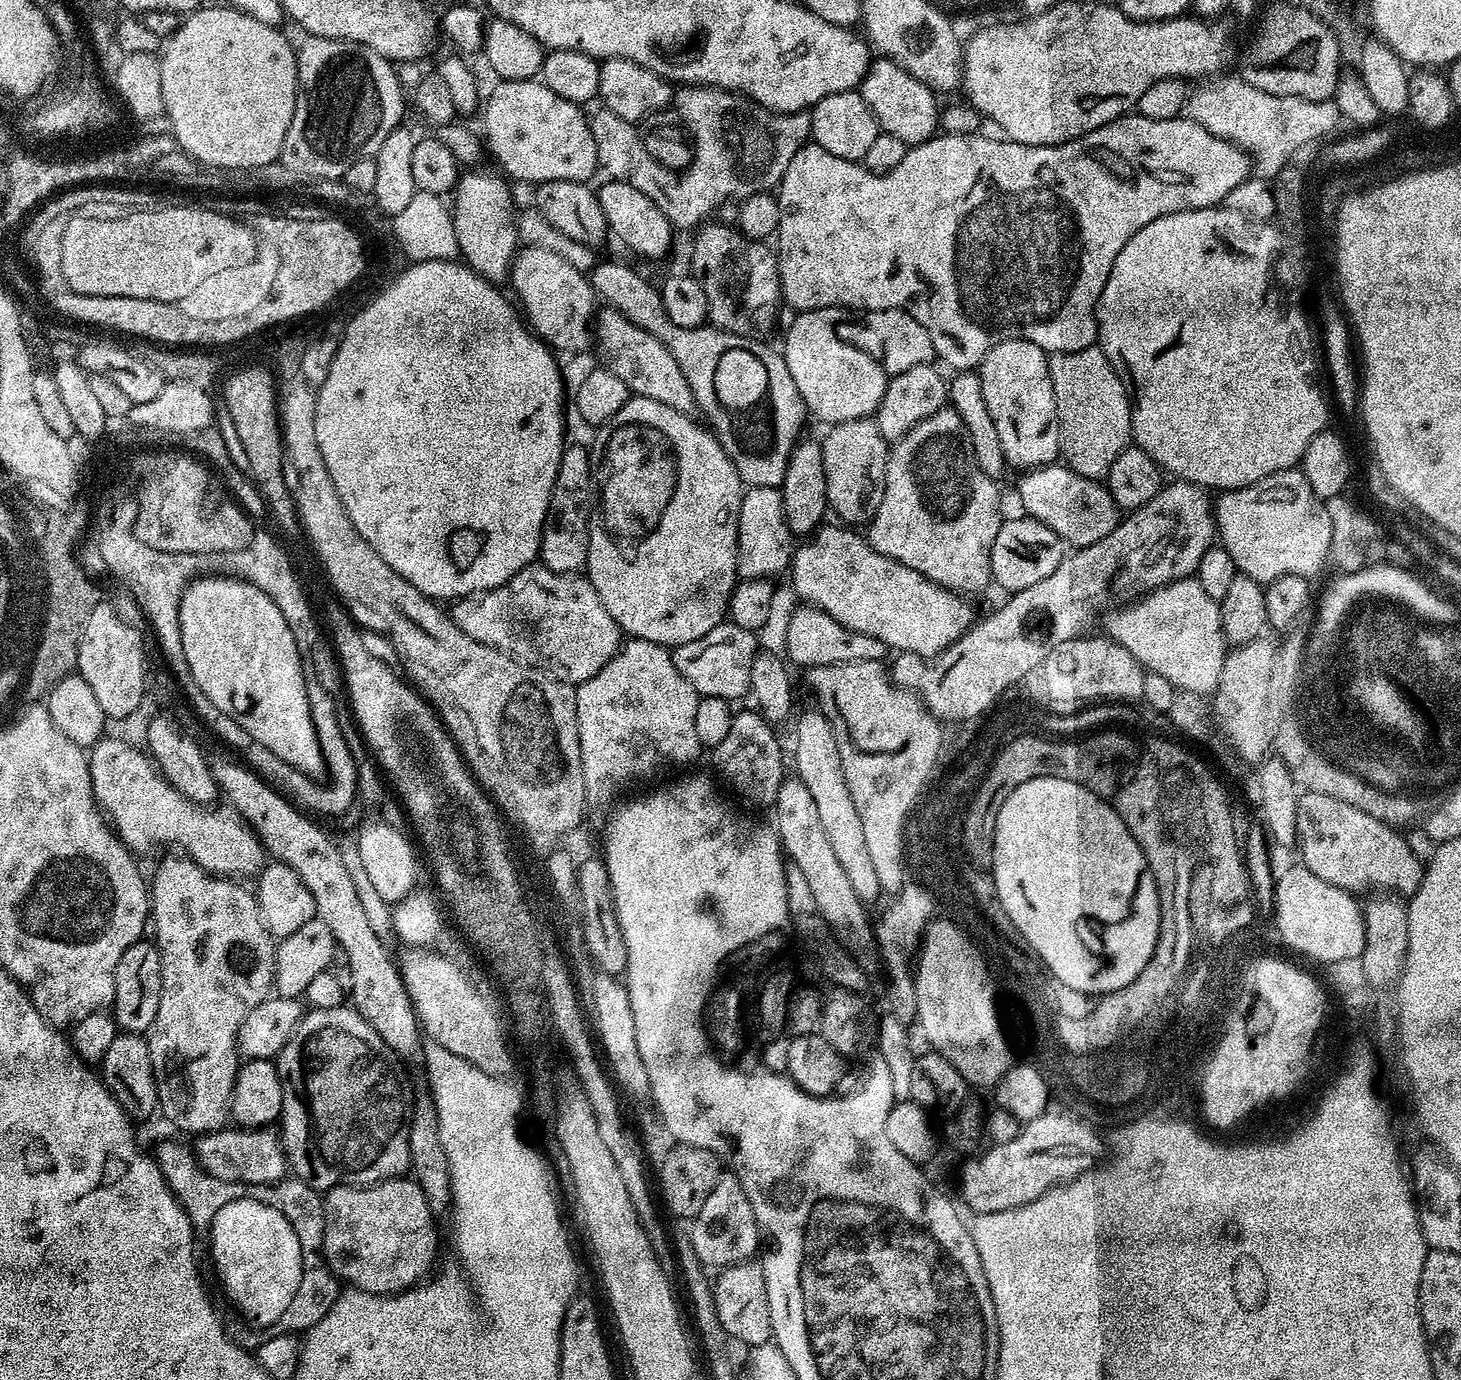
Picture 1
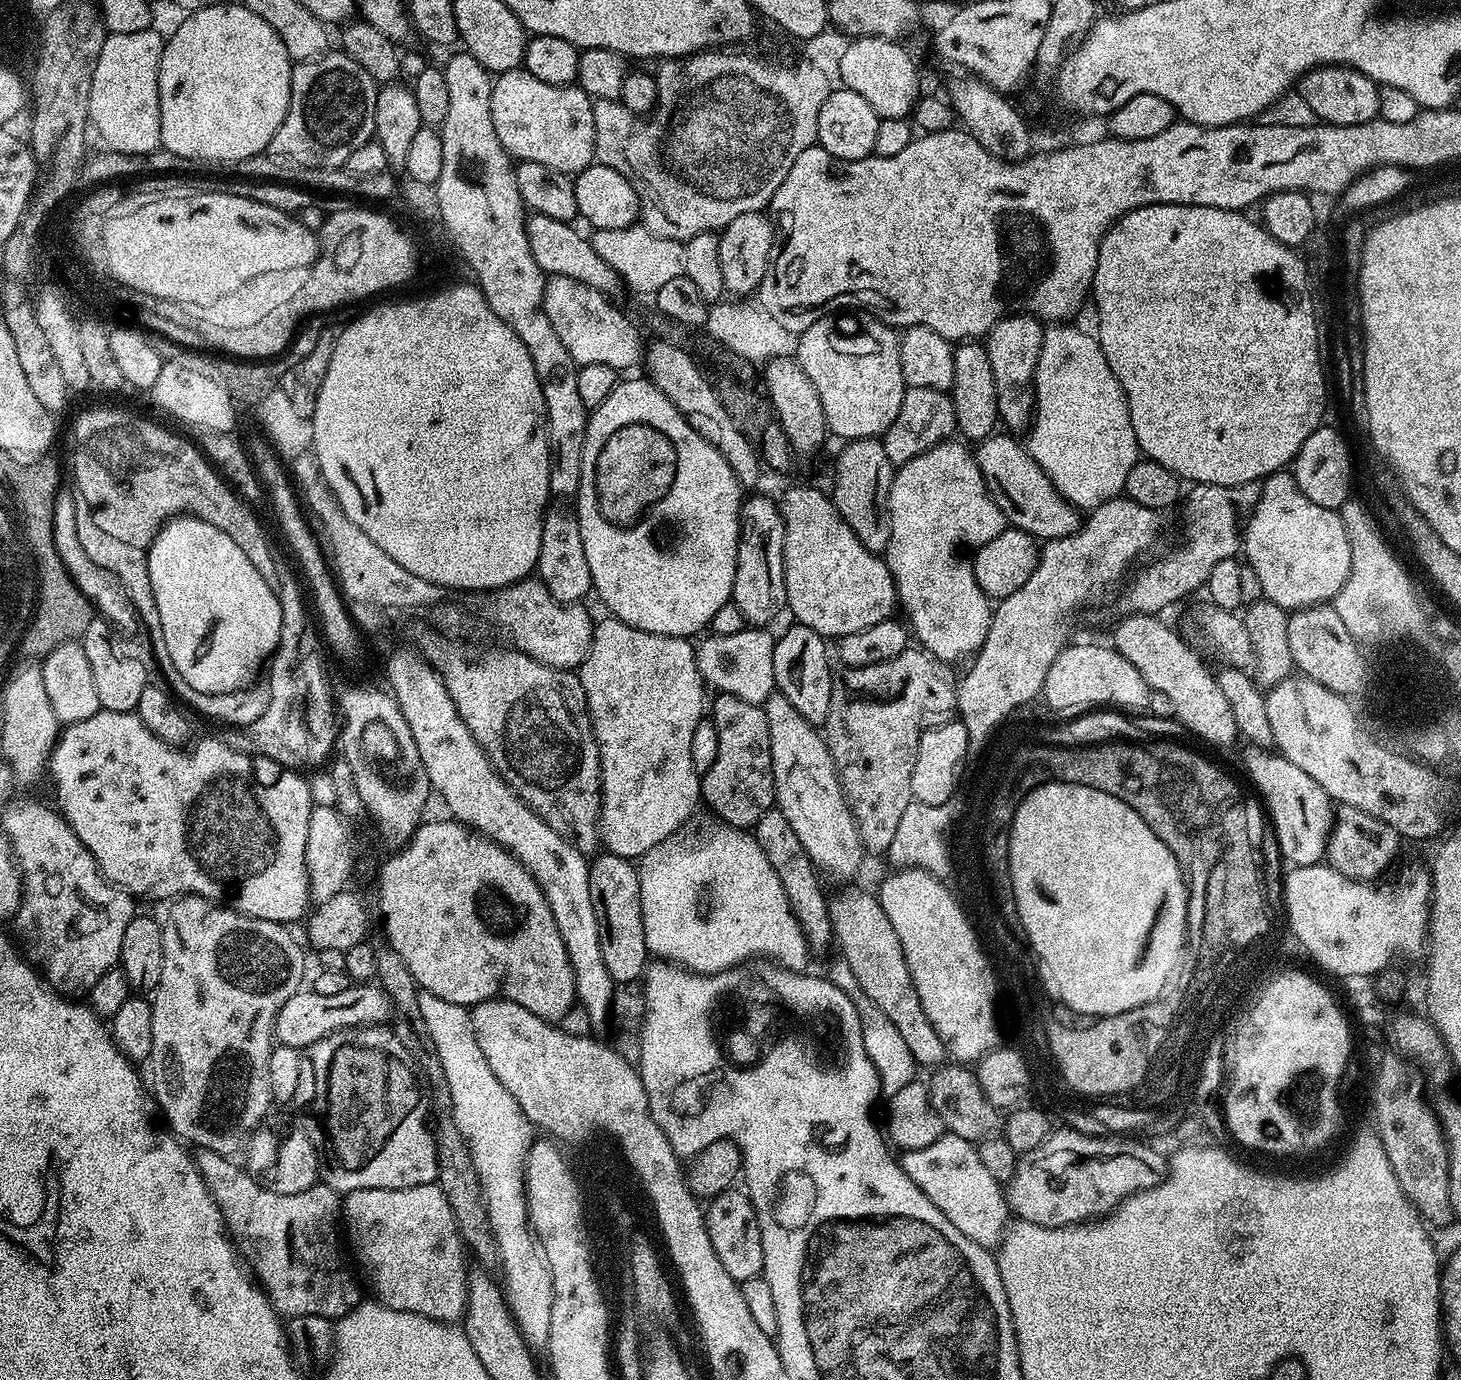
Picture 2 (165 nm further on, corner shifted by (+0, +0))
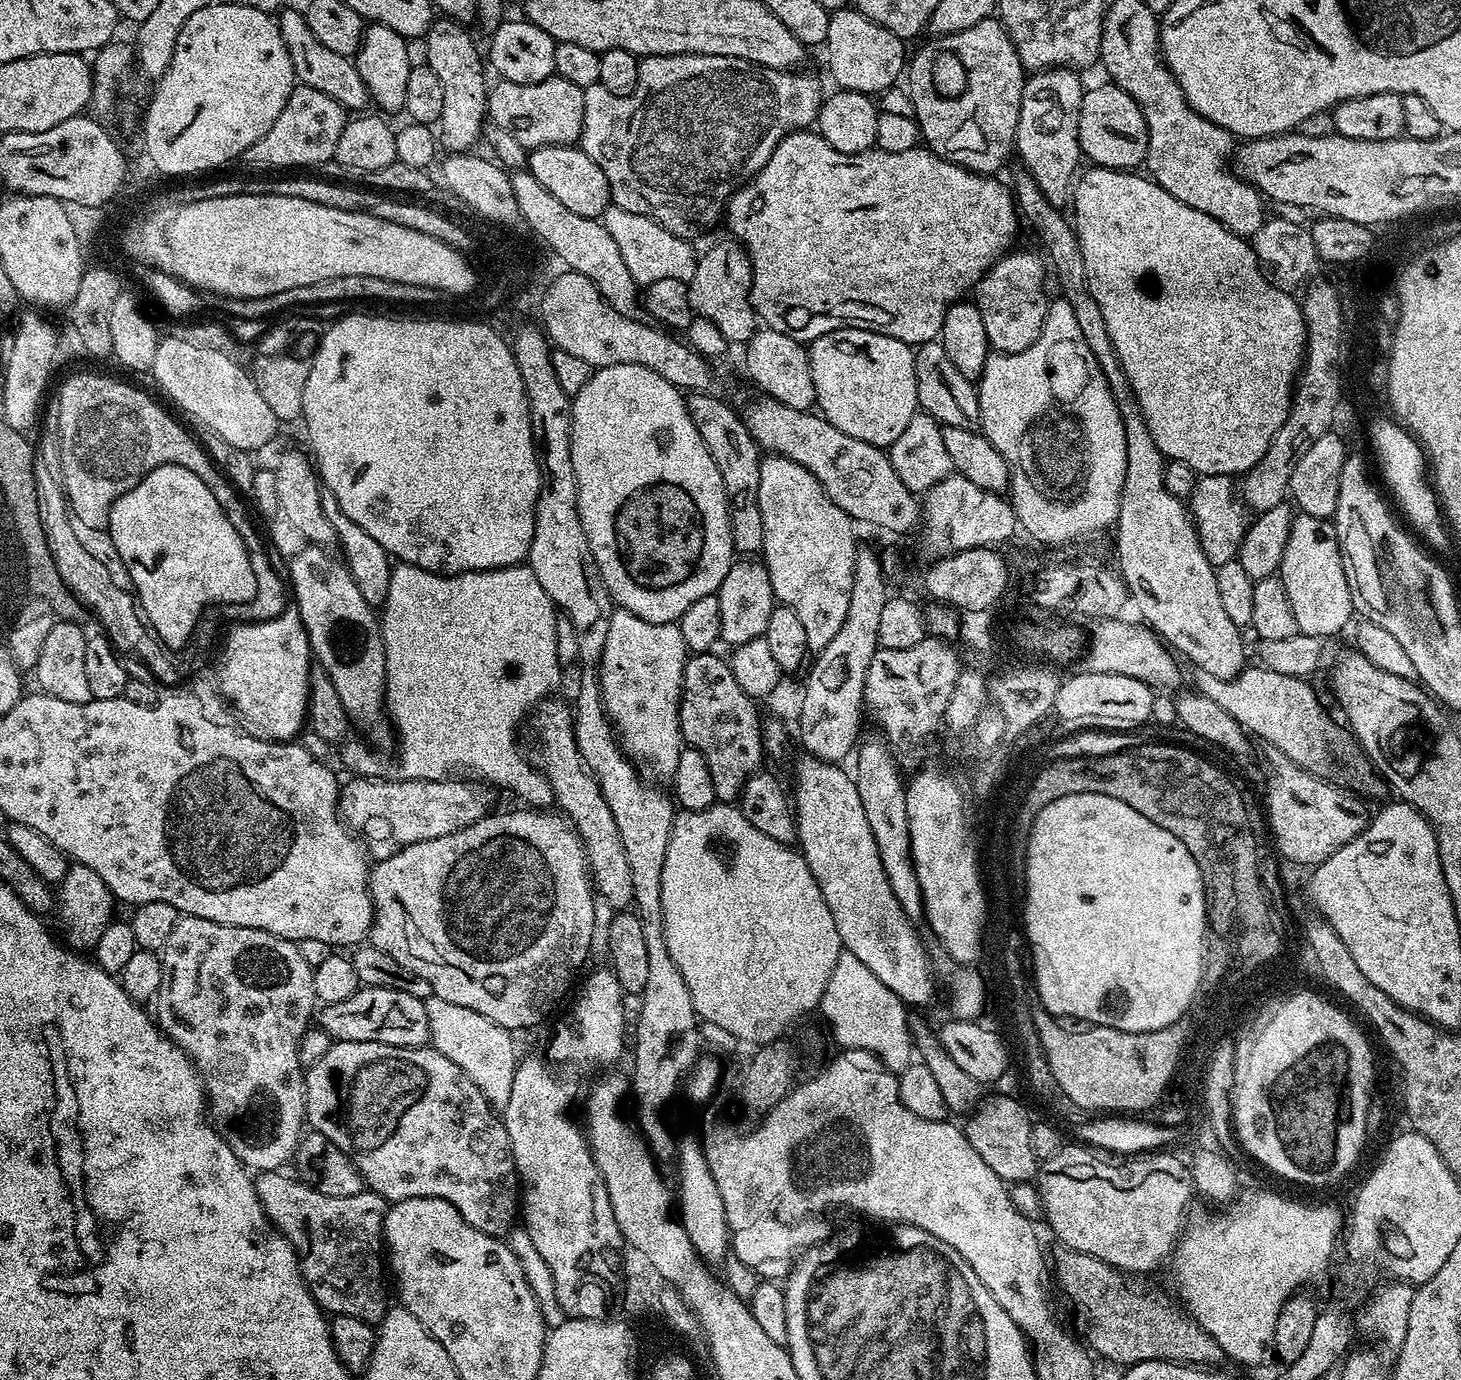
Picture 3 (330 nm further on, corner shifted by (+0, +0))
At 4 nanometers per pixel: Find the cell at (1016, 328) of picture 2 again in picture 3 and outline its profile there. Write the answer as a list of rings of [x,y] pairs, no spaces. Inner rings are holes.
[[[1012,250],[996,261],[974,289],[974,302],[982,314],[982,326],[986,326],[986,338],[992,352],[1018,354],[1024,352],[1042,334],[1042,326],[1048,317],[1050,296],[1044,293],[1046,264],[1032,252]]]

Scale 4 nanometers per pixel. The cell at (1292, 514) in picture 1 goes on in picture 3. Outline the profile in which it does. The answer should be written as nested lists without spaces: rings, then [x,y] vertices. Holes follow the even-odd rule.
[[[1303,514],[1293,519],[1278,575],[1282,586],[1286,586],[1286,598],[1290,598],[1290,610],[1294,610],[1294,622],[1303,635],[1336,638],[1347,626],[1348,619],[1354,616],[1350,586],[1346,582],[1340,553],[1340,537],[1331,519]]]

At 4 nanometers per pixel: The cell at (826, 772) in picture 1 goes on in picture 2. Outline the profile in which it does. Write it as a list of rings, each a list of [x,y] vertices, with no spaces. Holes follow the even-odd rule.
[[[793,623],[784,633],[776,636],[774,646],[774,678],[779,692],[806,718],[806,722],[823,726],[830,714],[830,694],[834,668],[828,665],[828,648],[825,637],[810,626]]]

